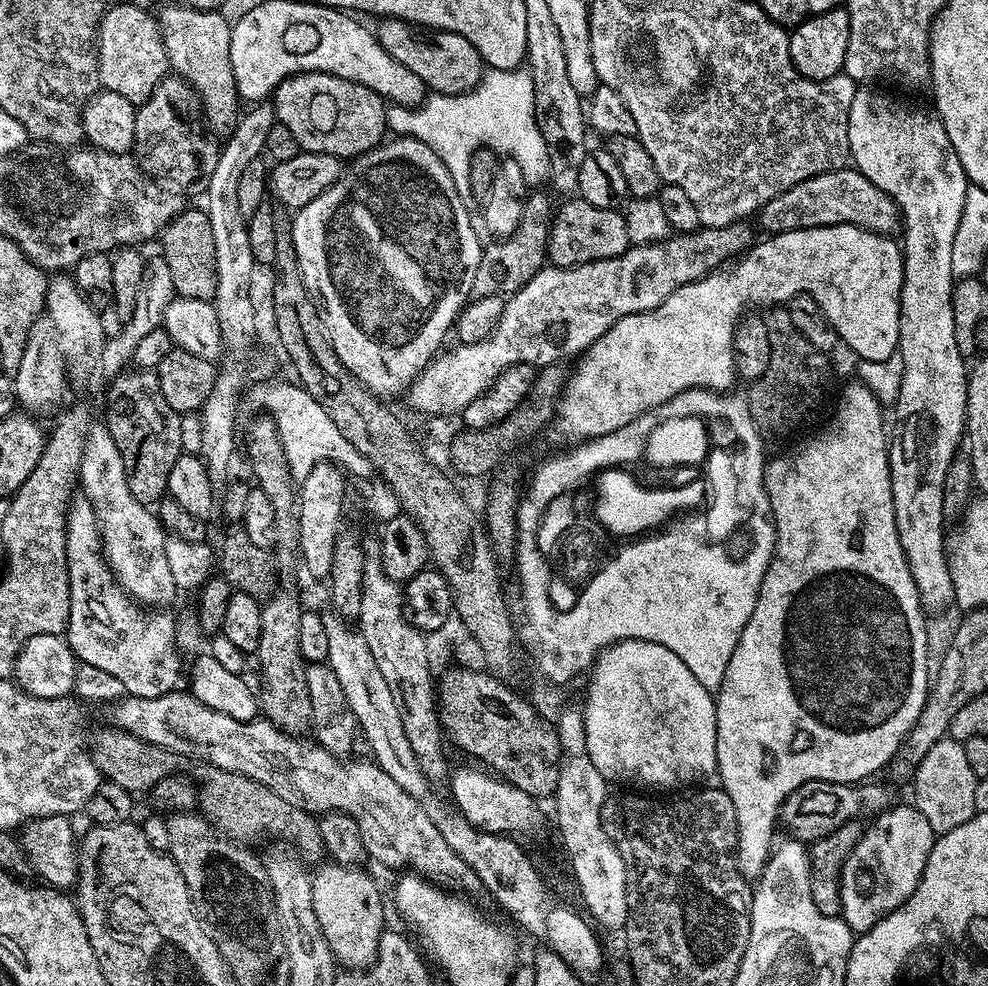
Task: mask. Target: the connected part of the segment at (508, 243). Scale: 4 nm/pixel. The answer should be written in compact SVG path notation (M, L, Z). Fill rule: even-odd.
M540 190L533 191L523 203L524 209L517 229L481 251L478 270L474 270L474 282L470 286L469 300L511 293L526 286L526 282L530 282L530 278L534 278L534 274L545 267L548 260L548 230L554 215L554 204Z

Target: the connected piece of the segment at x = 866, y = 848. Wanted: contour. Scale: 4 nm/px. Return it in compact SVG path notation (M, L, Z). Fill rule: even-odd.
M911 803L898 804L885 808L873 819L876 820L873 824L869 823L865 827L858 846L854 846L844 863L840 875L840 916L846 922L846 926L850 926L853 934L869 932L878 922L882 922L882 918L888 912L902 906L902 902L906 902L906 898L910 898L910 894L919 889L924 867L934 850L934 833L927 818Z

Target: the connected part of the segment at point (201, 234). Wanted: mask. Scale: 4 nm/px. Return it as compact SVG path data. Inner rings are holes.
M185 207L166 225L162 233L164 249L162 255L166 266L170 266L170 279L174 281L177 297L211 301L216 294L216 264L214 237L210 222L203 207Z

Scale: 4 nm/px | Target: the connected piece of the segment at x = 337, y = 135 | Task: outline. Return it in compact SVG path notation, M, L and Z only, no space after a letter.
M302 72L289 76L275 90L274 107L277 121L285 124L300 143L301 149L306 152L330 154L341 158L362 156L385 139L388 127L386 101L377 92L346 78L331 76L328 72Z

